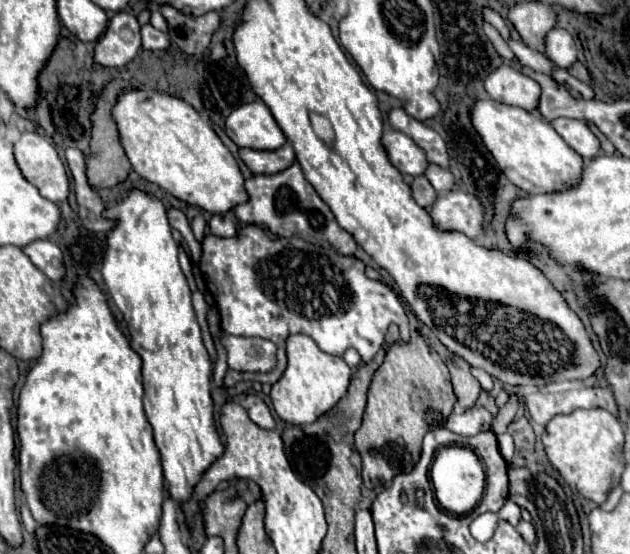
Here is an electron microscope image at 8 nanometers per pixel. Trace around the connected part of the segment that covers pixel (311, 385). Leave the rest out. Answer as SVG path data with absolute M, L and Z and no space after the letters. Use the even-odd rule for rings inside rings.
M303 334L289 336L287 358L287 370L283 372L281 380L271 388L273 408L277 416L287 424L313 424L319 416L329 412L347 394L351 382L351 368L345 364L343 358L321 352L319 346Z

